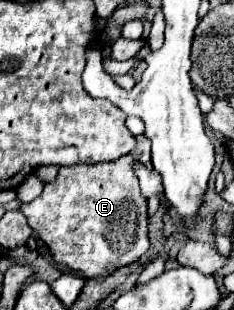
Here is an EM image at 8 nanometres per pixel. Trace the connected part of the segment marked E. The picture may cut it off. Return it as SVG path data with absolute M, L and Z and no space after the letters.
M143 135L137 137L137 147L117 161L59 167L57 177L45 183L43 193L35 201L19 201L17 209L27 217L29 227L47 243L55 263L67 265L85 279L101 281L115 269L137 261L149 249L147 201L139 193L139 183L131 169L135 159L147 167L151 163L149 141Z

